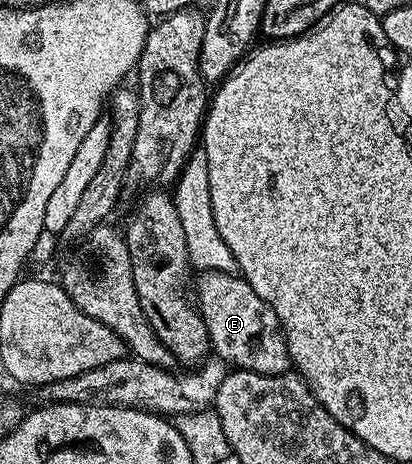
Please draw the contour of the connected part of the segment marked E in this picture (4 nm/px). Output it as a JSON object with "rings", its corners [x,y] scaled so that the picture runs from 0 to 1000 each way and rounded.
{"rings":[[[485,584],[481,595],[468,612],[468,647],[498,685],[519,765],[570,797],[655,810],[680,810],[699,800],[709,782],[687,705],[667,670],[631,642],[624,625],[614,625],[580,591]]]}

